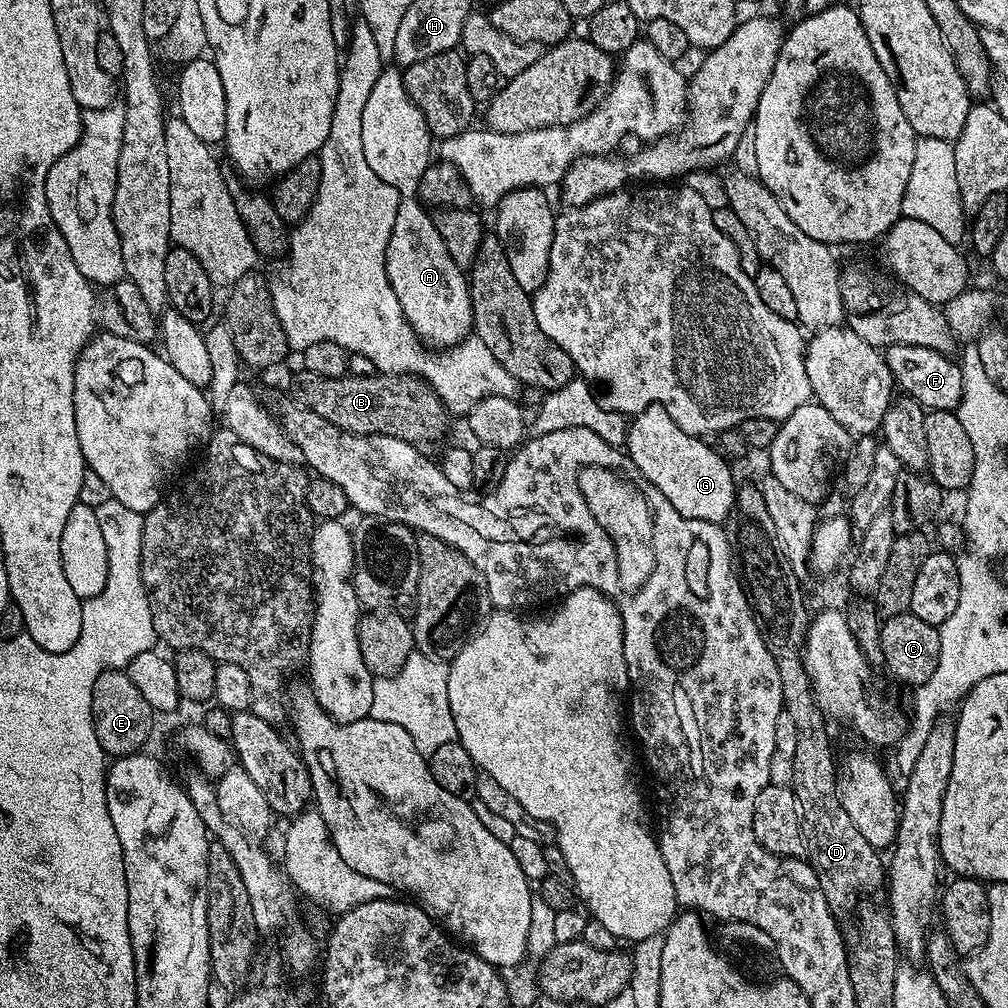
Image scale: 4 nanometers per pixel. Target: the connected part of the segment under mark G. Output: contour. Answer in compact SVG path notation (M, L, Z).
M652 404L631 417L626 451L645 478L666 494L666 502L678 514L718 525L723 525L732 515L738 487L737 481L732 481L733 465L707 439L682 430L662 406Z

